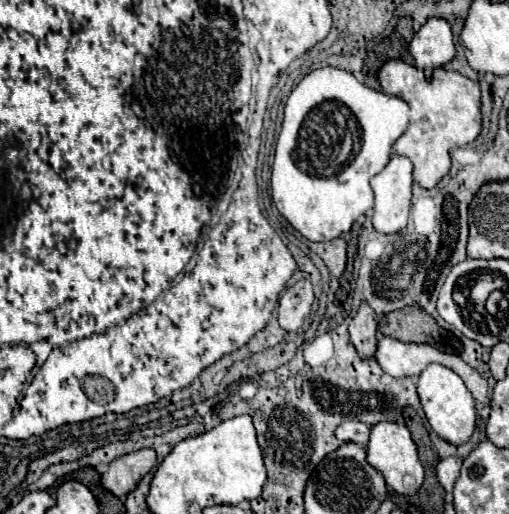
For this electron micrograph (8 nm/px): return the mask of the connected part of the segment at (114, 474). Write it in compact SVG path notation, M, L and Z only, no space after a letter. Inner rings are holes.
M138 449L128 455L122 455L108 463L108 469L102 473L102 485L112 491L116 497L130 493L140 477L156 465L156 453L152 449Z

